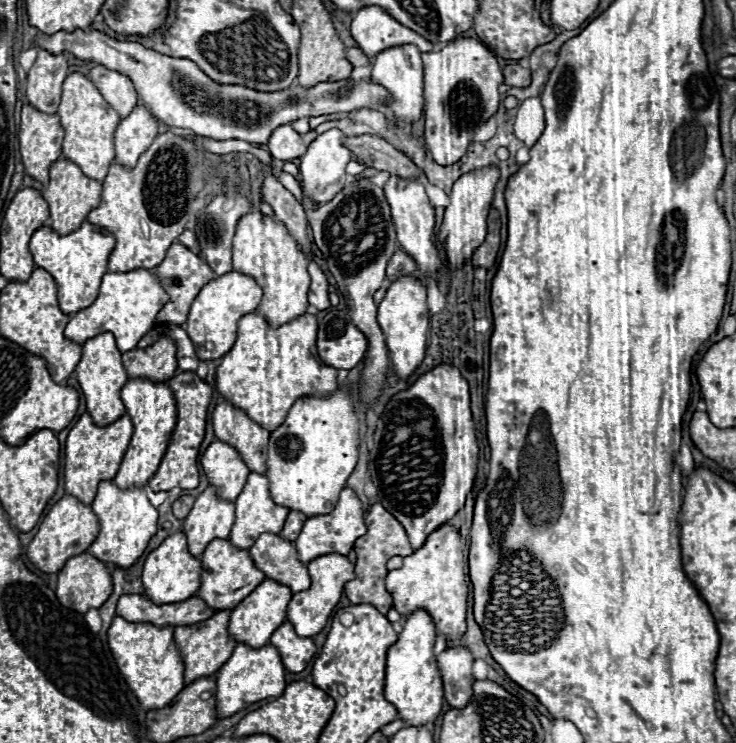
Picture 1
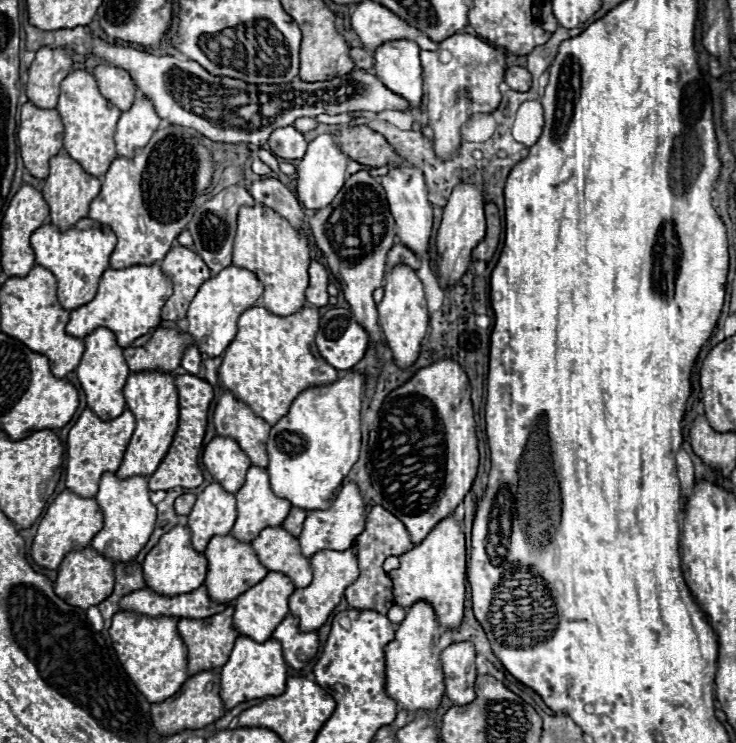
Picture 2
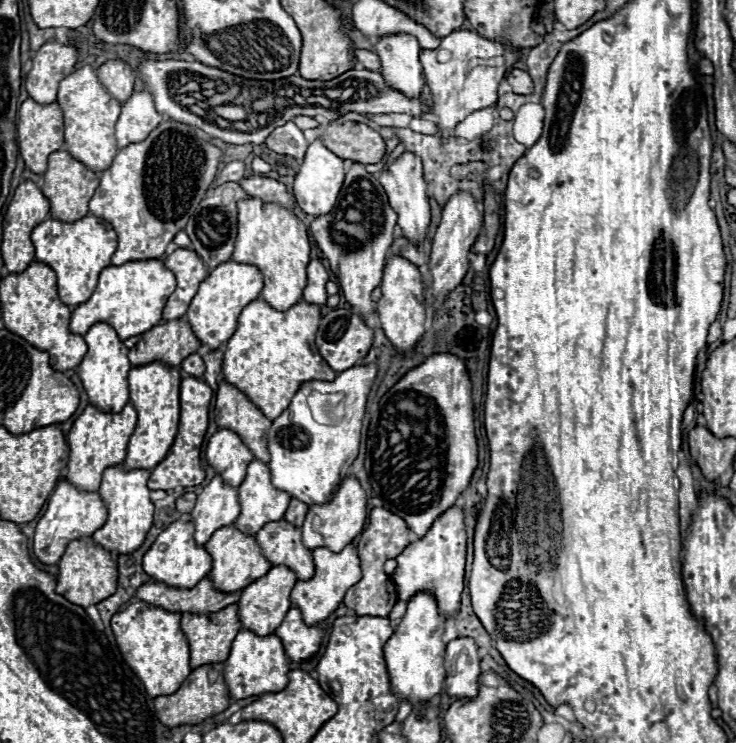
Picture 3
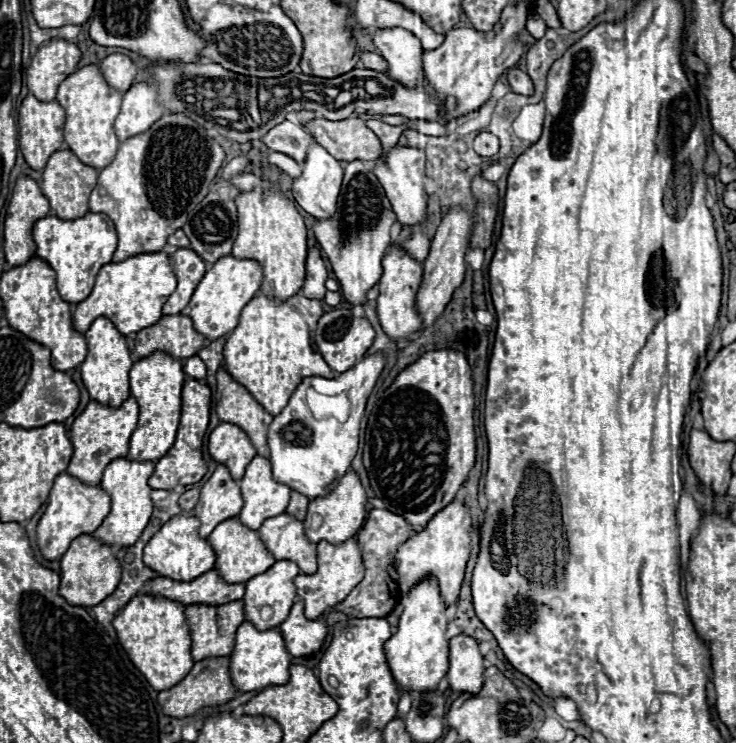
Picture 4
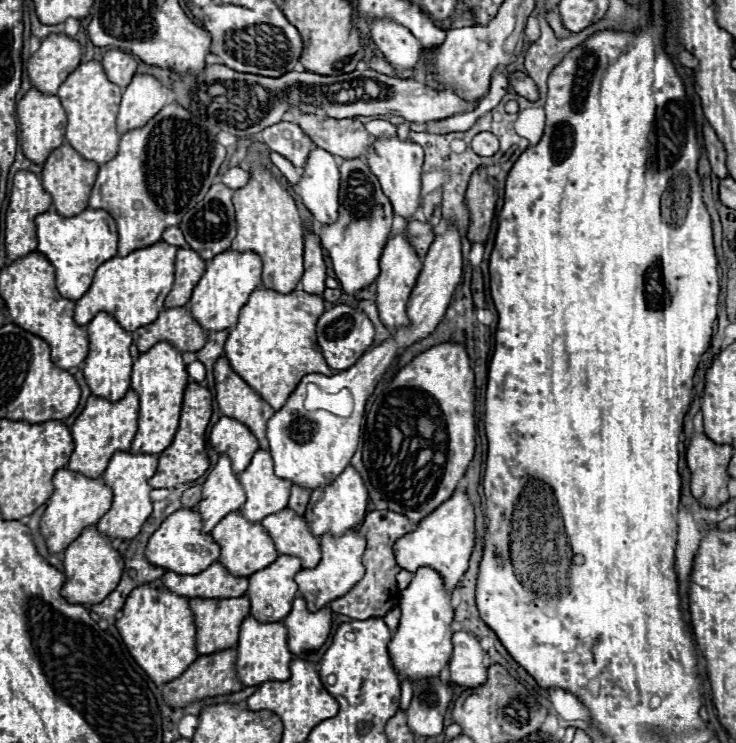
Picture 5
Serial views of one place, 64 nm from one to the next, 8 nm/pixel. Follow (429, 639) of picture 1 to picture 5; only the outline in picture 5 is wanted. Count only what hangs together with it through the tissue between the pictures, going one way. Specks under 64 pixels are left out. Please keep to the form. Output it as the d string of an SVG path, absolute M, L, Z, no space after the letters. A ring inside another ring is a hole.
M418 568L410 586L400 592L398 606L402 608L400 626L394 632L388 652L400 678L432 678L448 664L452 656L452 616L454 608L450 604L452 594L444 590L444 580L434 568Z

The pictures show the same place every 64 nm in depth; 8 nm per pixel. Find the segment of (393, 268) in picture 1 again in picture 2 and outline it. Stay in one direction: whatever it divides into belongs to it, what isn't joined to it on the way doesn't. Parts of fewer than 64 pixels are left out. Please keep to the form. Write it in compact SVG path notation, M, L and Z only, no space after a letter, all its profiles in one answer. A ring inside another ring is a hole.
M394 244L392 246L392 250L388 252L388 264L386 264L386 268L390 270L392 266L396 266L396 262L404 262L406 266L410 266L414 270L418 270L420 264L422 264L420 258L412 250L408 250L404 244Z

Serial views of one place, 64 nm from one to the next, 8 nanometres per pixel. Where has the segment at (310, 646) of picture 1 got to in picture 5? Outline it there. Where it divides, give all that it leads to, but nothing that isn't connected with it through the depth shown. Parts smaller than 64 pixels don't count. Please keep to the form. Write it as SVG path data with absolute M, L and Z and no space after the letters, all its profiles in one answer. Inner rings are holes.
M298 596L290 614L284 618L284 626L288 628L288 646L292 654L318 650L330 636L332 610L324 606L318 612L310 612L306 608L306 600Z

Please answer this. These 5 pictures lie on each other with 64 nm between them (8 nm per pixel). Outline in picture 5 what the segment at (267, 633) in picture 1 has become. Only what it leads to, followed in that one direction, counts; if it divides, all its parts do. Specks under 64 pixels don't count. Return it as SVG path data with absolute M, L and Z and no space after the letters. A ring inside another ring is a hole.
M282 554L268 568L254 572L246 594L250 598L250 614L260 622L280 622L286 618L298 592L294 576L300 570L300 558ZM268 608L272 614L268 614Z

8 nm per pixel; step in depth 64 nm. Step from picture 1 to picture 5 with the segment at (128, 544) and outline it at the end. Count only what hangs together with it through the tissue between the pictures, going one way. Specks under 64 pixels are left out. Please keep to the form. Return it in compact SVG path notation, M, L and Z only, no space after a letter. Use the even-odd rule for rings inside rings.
M114 452L108 468L102 474L106 484L114 490L114 500L110 510L98 520L100 532L104 532L110 538L122 538L122 540L130 540L140 532L142 524L152 512L152 500L150 500L152 488L148 486L148 478L152 478L152 474L156 472L156 466L158 466L158 456L154 454Z

